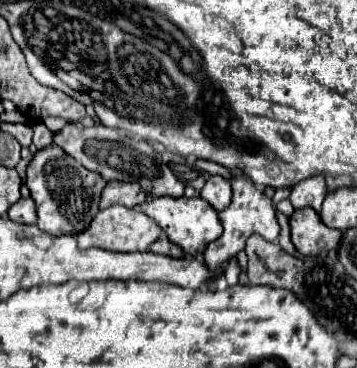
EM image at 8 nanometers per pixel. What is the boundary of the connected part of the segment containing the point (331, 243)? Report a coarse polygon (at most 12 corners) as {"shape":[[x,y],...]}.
{"shape":[[313,209],[289,217],[291,241],[303,255],[319,255],[341,241]]}

